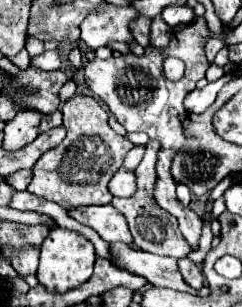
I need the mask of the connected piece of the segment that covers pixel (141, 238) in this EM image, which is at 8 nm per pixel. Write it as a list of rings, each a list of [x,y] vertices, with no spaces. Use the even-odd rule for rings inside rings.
[[[151,140],[145,148],[145,156],[141,160],[141,164],[135,170],[135,180],[137,180],[137,190],[131,198],[113,198],[111,204],[127,218],[129,222],[129,230],[133,236],[133,242],[139,250],[143,252],[151,252],[151,254],[159,254],[159,256],[171,256],[171,258],[185,258],[189,252],[193,252],[193,248],[189,246],[189,242],[179,234],[177,222],[175,218],[171,218],[165,210],[161,210],[157,206],[157,202],[153,200],[153,186],[155,186],[155,162],[157,162],[157,150],[159,150],[159,142]]]

